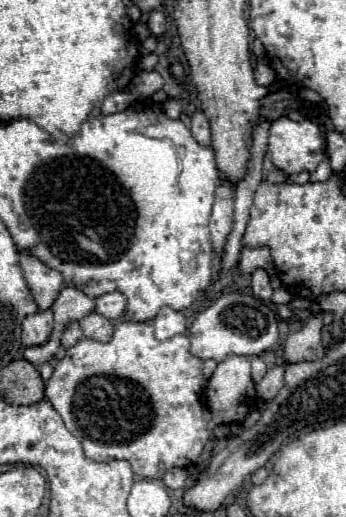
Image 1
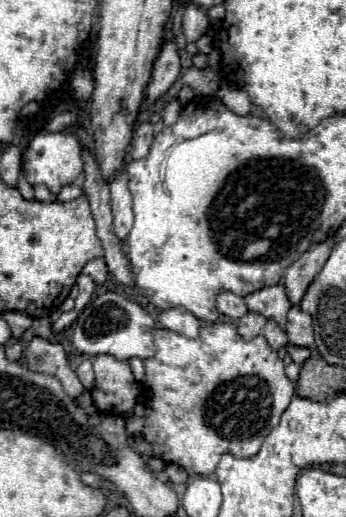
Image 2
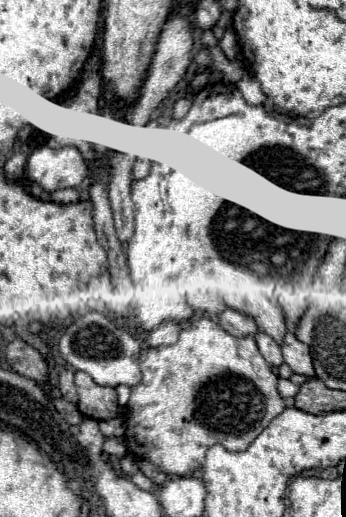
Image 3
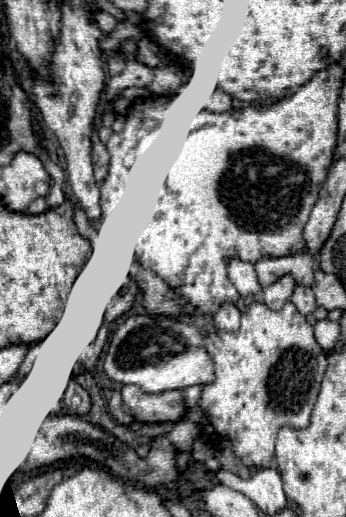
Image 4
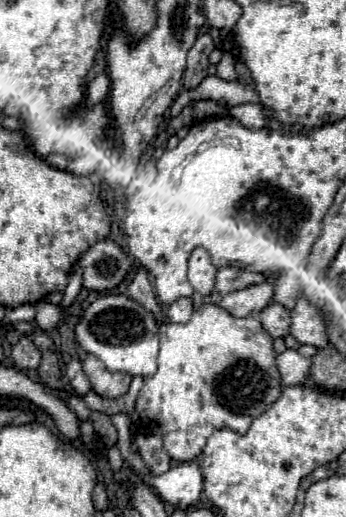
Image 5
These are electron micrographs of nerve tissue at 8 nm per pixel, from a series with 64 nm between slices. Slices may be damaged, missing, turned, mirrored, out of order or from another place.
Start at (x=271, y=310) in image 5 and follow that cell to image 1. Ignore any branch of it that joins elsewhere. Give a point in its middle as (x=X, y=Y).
(x=73, y=334)

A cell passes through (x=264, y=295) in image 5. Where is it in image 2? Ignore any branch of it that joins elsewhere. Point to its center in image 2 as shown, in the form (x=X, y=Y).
(x=248, y=326)

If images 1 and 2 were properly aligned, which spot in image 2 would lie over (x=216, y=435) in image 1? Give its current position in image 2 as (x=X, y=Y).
(x=135, y=434)

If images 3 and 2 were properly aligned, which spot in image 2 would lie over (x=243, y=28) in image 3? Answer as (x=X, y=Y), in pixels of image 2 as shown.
(x=233, y=40)

